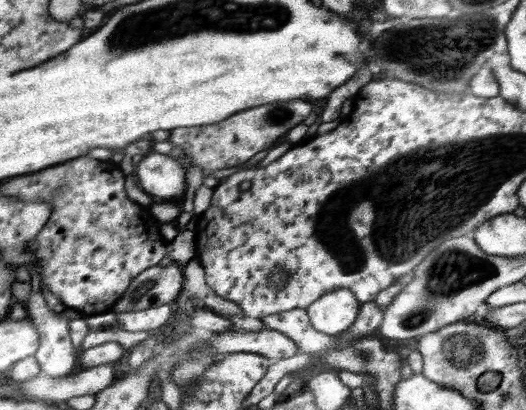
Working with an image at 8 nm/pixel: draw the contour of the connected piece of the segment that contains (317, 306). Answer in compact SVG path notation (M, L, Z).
M338 288L322 295L305 308L311 328L323 336L337 336L356 319L360 303L348 288Z

